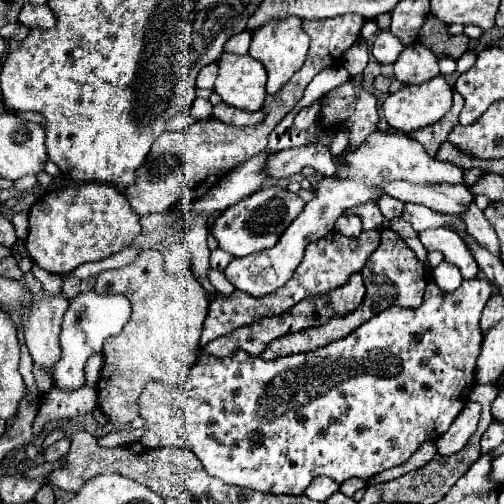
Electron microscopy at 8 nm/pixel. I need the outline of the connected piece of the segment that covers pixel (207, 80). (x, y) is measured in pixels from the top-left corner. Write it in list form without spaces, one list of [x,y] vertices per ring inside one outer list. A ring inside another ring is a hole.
[[[211,63],[211,65],[203,67],[201,73],[197,75],[197,87],[199,89],[213,89],[215,77],[217,77],[217,63]]]

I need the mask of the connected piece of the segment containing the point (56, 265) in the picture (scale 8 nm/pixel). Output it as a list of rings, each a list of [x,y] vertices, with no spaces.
[[[85,183],[67,191],[49,191],[37,199],[29,211],[27,251],[37,267],[55,275],[67,275],[83,263],[101,261],[119,253],[139,233],[139,217],[125,195],[111,185]]]

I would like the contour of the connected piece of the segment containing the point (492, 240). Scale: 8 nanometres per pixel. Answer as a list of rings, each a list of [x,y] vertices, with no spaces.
[[[471,205],[467,209],[467,215],[463,215],[463,221],[467,225],[467,233],[487,251],[491,251],[493,255],[501,255],[501,245],[497,239],[497,233],[493,229],[491,223],[487,223],[483,211],[479,211],[475,205]]]

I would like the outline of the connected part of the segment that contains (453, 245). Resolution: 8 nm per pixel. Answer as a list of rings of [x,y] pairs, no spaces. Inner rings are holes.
[[[427,229],[421,231],[421,243],[427,251],[441,251],[447,263],[453,263],[461,269],[463,279],[473,279],[479,275],[479,265],[467,253],[467,247],[463,245],[463,239],[455,235],[451,229]]]

